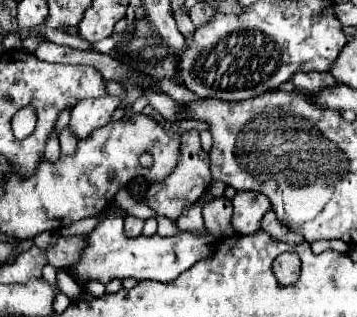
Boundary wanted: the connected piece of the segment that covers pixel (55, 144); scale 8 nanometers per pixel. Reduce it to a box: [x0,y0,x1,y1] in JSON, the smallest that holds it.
[43,130,61,162]

